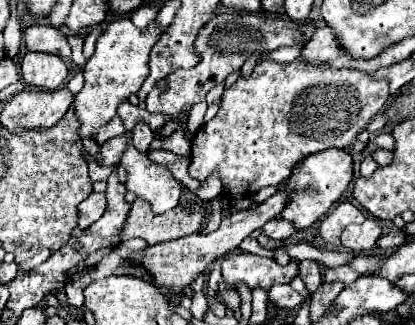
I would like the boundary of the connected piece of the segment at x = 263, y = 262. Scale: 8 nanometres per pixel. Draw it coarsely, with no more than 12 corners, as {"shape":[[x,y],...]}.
{"shape":[[233,252],[223,258],[225,284],[269,292],[299,276],[299,260]]}

